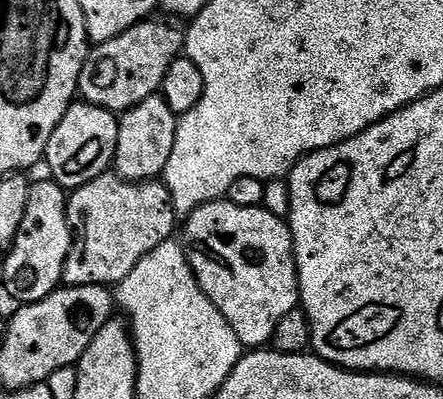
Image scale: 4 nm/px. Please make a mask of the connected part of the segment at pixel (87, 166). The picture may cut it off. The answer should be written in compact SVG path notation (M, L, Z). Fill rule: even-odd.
M76 100L65 111L61 123L49 135L45 166L50 180L57 182L62 189L74 191L85 183L93 183L103 173L112 168L117 151L117 131L119 117L107 109L89 105L86 101Z

